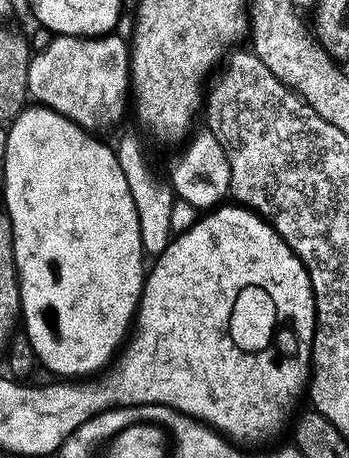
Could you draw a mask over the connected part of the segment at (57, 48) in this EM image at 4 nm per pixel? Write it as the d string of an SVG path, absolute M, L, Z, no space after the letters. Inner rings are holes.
M109 35L107 37L57 37L44 50L37 52L28 68L28 96L37 106L54 111L87 129L93 135L104 135L107 129L124 121L124 112L130 109L132 84L132 50L129 42Z

